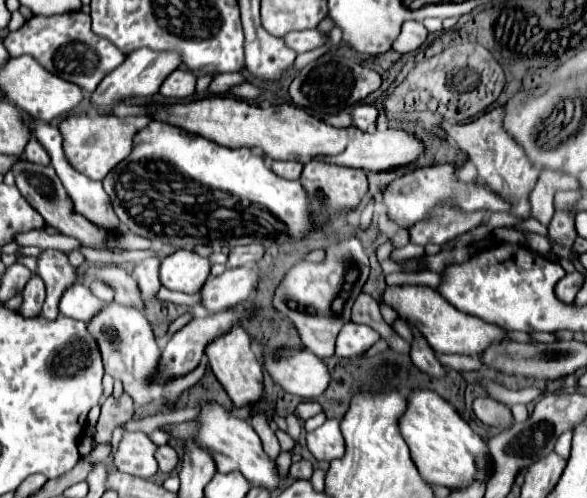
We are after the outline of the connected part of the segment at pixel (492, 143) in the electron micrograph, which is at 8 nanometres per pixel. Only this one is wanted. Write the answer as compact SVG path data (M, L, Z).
M496 107L472 123L450 125L447 121L443 121L441 127L464 153L468 153L470 161L478 169L478 179L484 179L484 183L488 183L488 187L492 187L494 191L500 191L500 195L508 195L508 199L516 199L516 207L512 209L512 213L526 219L530 217L528 193L534 189L538 181L540 167L528 159L522 145L504 129L502 125L504 115L506 115L506 107Z

